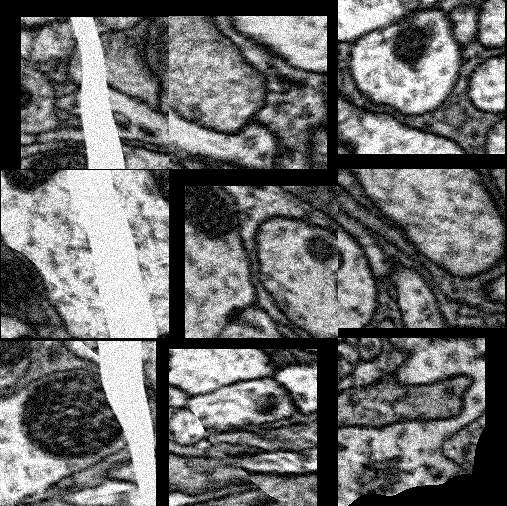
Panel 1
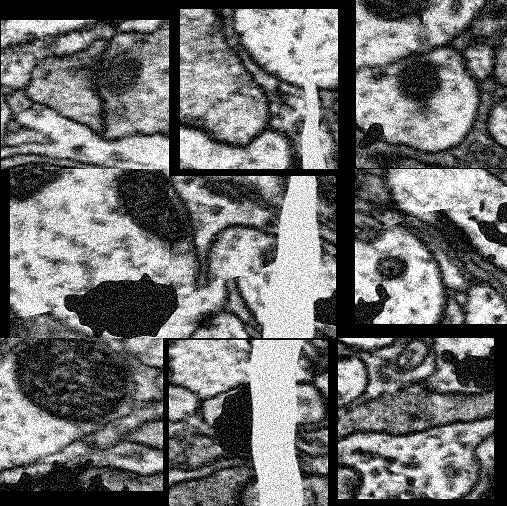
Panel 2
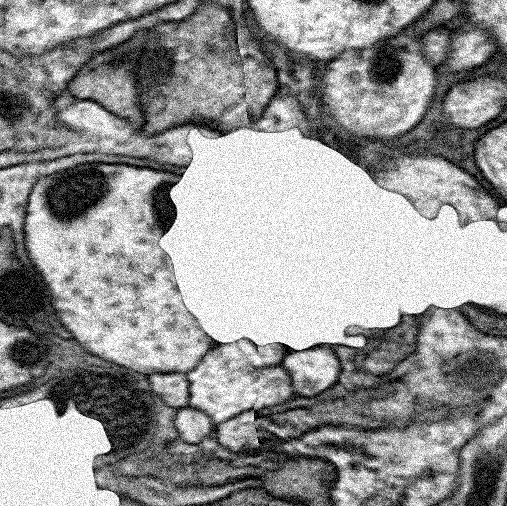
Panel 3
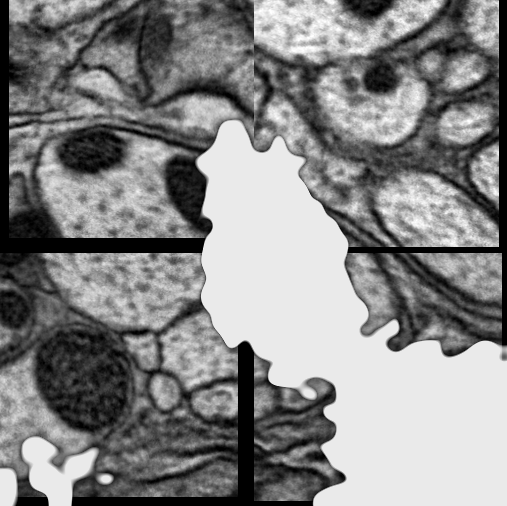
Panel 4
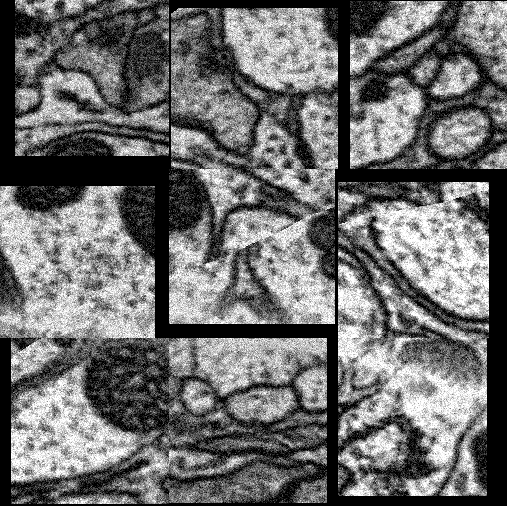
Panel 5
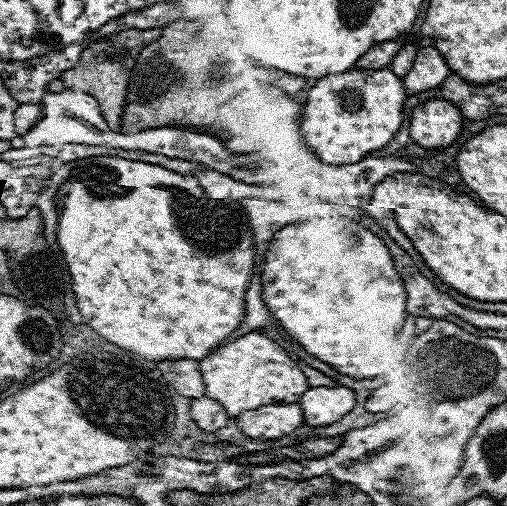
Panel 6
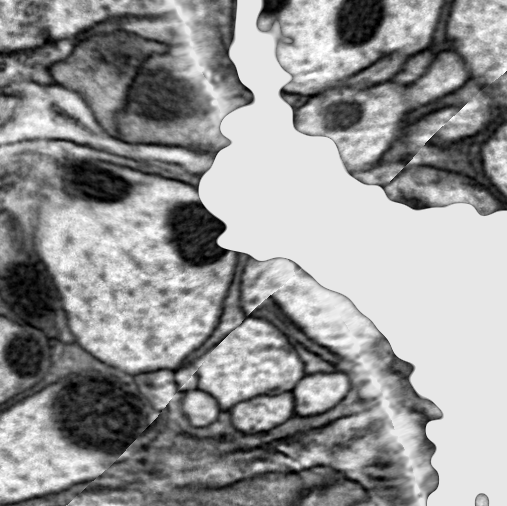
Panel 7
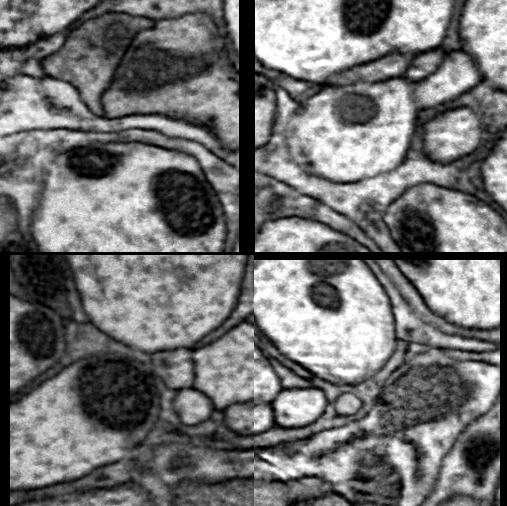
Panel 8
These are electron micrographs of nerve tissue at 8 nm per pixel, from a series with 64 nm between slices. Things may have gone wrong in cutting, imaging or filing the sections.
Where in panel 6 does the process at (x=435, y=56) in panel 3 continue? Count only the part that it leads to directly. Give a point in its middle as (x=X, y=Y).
(x=402, y=64)

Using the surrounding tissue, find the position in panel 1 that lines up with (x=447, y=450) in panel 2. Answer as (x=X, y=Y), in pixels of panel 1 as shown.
(x=417, y=446)

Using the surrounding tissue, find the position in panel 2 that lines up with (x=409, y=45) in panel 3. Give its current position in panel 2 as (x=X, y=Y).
(x=445, y=63)

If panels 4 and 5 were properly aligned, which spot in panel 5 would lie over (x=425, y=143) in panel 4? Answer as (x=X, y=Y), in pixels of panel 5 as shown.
(x=427, y=152)

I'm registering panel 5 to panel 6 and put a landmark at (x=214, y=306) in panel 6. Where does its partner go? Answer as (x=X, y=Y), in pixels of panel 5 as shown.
(x=206, y=271)

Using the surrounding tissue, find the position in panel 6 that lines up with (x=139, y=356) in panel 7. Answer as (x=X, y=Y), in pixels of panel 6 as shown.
(x=159, y=343)

